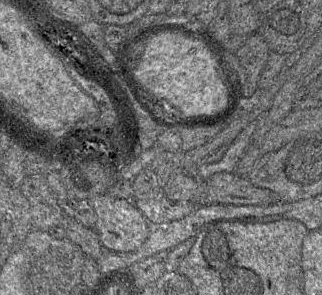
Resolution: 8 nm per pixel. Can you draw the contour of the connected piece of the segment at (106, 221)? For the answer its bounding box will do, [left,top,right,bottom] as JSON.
[84,193,152,252]

